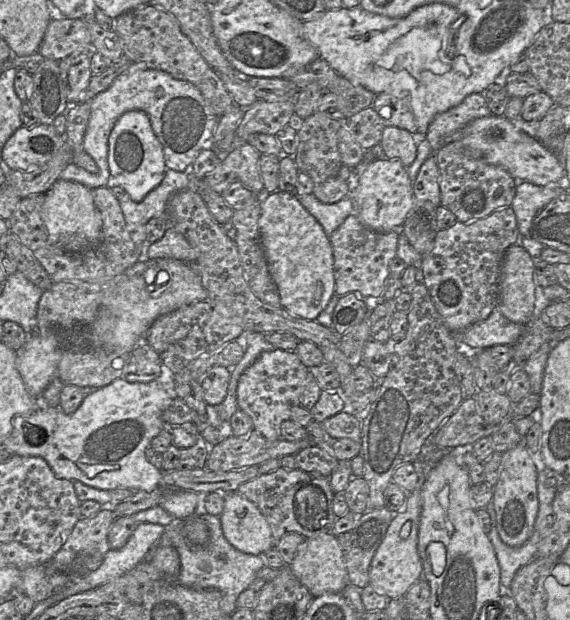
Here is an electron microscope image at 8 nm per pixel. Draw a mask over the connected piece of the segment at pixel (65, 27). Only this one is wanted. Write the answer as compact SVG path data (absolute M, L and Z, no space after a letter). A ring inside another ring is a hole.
M82 18L51 20L38 50L46 59L53 60L62 60L73 53L95 51L88 26Z

